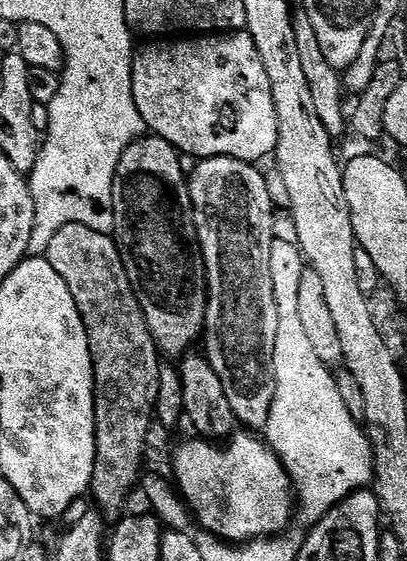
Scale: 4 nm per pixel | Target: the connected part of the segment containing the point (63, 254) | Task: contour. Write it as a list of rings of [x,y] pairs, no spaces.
[[[66,224],[50,241],[45,257],[53,264],[57,276],[69,284],[89,336],[95,373],[97,440],[90,493],[94,505],[104,515],[122,515],[131,489],[140,485],[144,473],[143,453],[147,450],[151,422],[156,417],[161,355],[133,292],[120,243],[112,235],[93,232],[85,224]]]

